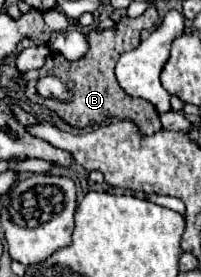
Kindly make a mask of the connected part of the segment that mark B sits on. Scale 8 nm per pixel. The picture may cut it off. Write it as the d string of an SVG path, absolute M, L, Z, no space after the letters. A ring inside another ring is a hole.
M122 17L114 27L98 33L98 31L90 31L88 33L88 43L90 49L86 53L86 57L78 59L78 61L68 61L58 53L52 53L42 69L34 69L24 73L26 77L26 89L24 95L28 101L44 105L52 111L56 111L68 125L78 127L78 129L86 129L90 123L104 123L108 119L126 119L126 121L134 121L134 125L138 125L138 131L142 133L142 137L154 135L156 131L160 131L160 119L158 119L158 111L154 109L154 105L146 99L140 97L130 97L124 89L120 89L120 85L116 83L114 77L114 65L118 61L118 57L124 51L136 49L140 45L140 31L144 29L144 23L140 19L130 19L130 17ZM44 75L54 75L58 79L62 79L62 83L66 83L66 87L74 93L74 99L70 103L62 103L58 99L44 99L36 93L36 81Z

